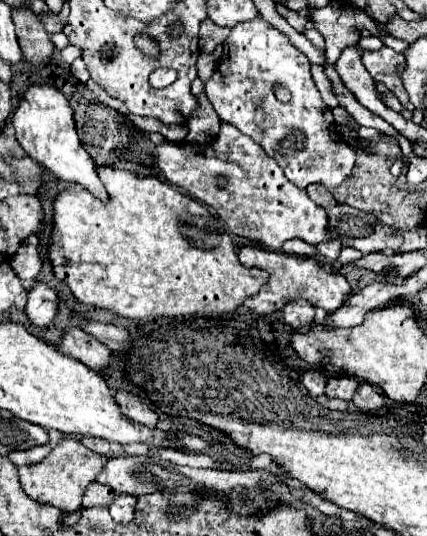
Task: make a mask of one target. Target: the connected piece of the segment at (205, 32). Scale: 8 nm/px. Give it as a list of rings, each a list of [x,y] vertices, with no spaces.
[[[207,18],[200,26],[199,30],[199,49],[204,53],[212,53],[216,46],[223,44],[229,36],[231,29],[228,27],[221,27],[213,23]]]

